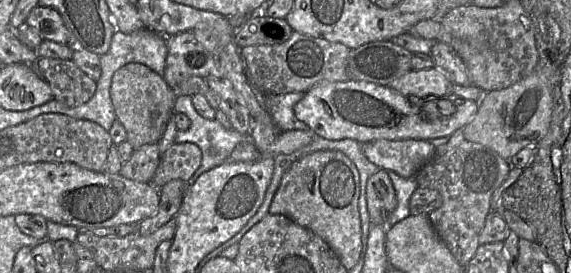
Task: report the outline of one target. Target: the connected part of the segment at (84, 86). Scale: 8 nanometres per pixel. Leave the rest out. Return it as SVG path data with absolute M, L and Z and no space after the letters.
M39 57L33 67L49 84L53 100L69 107L87 103L95 93L97 82L83 72L72 59Z

